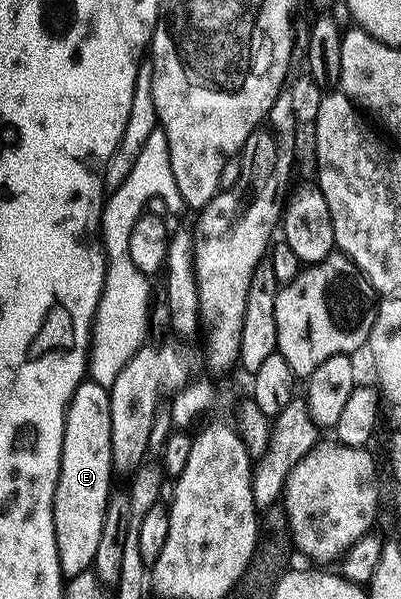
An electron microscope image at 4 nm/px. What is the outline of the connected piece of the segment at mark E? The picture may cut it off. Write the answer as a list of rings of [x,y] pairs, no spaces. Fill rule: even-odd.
[[[85,379],[73,391],[67,404],[63,428],[63,446],[59,478],[53,495],[53,527],[57,539],[57,559],[64,578],[88,572],[94,566],[101,540],[101,523],[105,523],[105,507],[113,492],[111,486],[111,436],[113,415],[111,394],[101,383]]]

